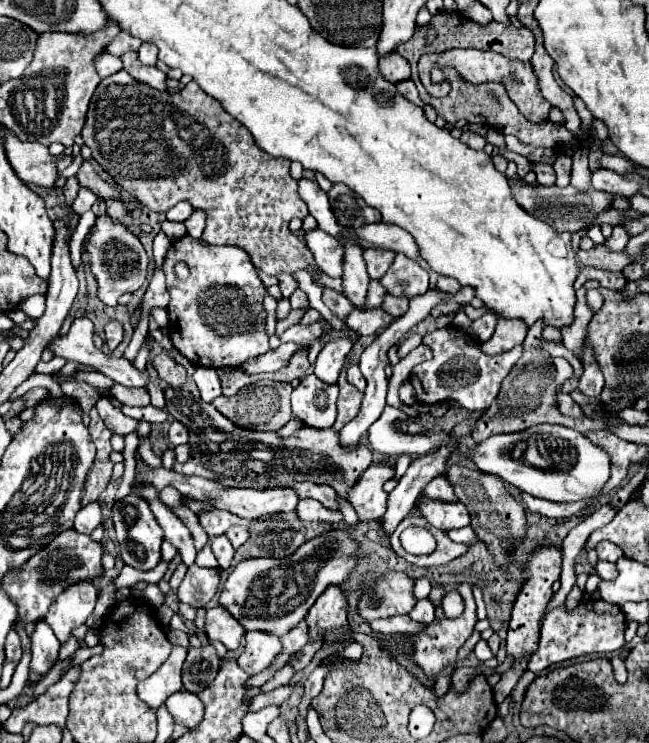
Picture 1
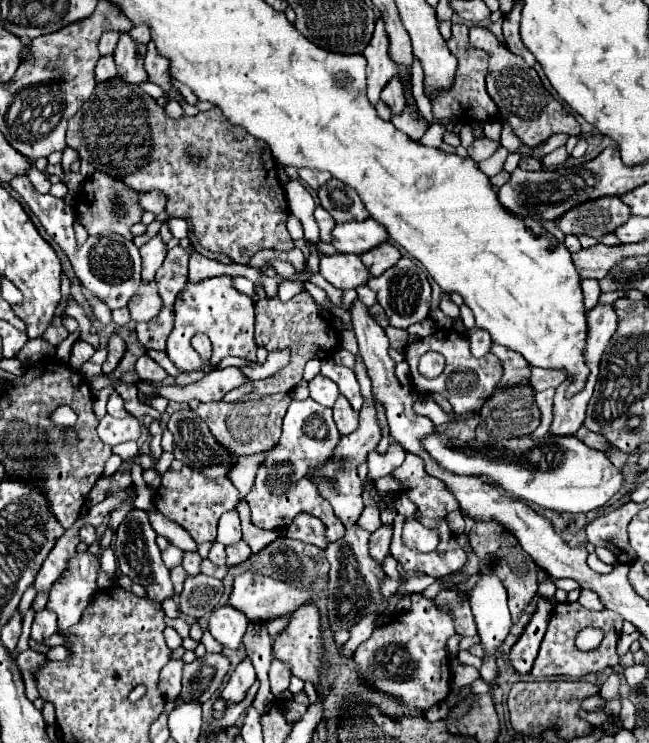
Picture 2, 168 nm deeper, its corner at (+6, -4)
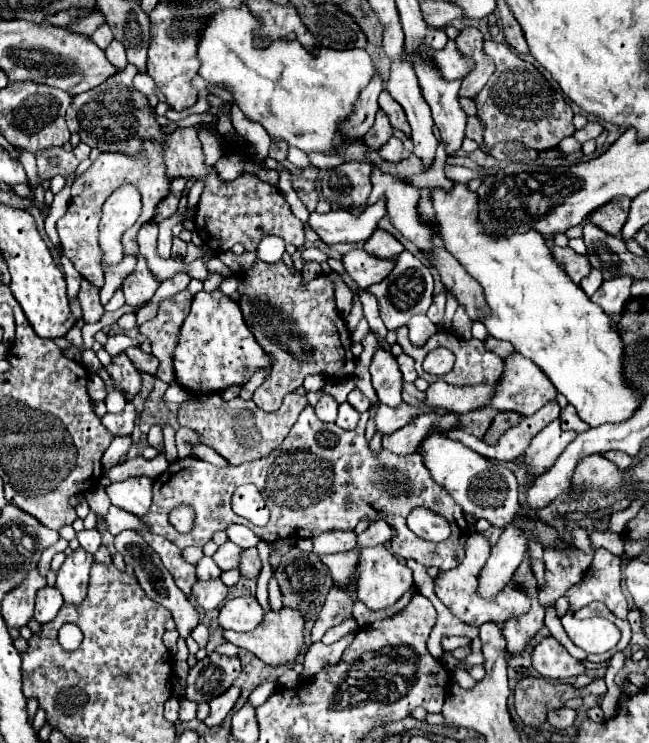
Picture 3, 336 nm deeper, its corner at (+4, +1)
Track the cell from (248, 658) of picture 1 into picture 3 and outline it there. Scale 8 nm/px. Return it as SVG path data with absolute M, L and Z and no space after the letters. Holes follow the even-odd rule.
M230 687L224 695L216 697L210 701L210 715L204 719L204 725L206 727L216 727L224 721L224 717L230 713L230 709L234 707L236 699L240 695L240 689L238 687Z

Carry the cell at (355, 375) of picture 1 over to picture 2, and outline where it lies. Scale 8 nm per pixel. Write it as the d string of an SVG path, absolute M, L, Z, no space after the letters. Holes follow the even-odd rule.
M332 358L330 360L322 360L322 374L328 376L330 380L334 380L340 388L340 394L344 394L348 398L348 402L352 404L354 410L360 410L364 400L362 400L362 394L360 394L360 384L358 384L358 378L354 374L354 370L350 368L344 368L344 366L338 366Z

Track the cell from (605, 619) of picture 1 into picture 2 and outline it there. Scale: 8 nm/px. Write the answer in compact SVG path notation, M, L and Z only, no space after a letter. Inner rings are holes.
M564 602L564 604L556 604L554 608L554 614L548 622L548 630L544 634L544 640L542 640L542 646L540 646L540 652L538 652L538 658L534 662L534 668L532 668L532 676L540 678L540 676L570 676L570 678L582 678L590 672L600 672L600 670L606 670L606 668L614 668L618 664L618 654L616 654L616 642L622 634L622 616L618 616L616 612L610 612L610 610L586 610L582 608L578 602ZM588 626L594 626L594 628L600 628L604 632L604 638L602 638L602 644L594 650L578 650L576 648L576 634Z

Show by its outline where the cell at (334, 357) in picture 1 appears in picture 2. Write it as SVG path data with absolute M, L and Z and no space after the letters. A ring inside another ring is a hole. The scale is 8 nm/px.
M318 374L314 376L310 382L308 382L308 388L310 388L310 398L314 398L316 402L320 402L322 406L328 406L332 408L336 398L338 398L338 384L334 384L332 380L326 380L326 376Z

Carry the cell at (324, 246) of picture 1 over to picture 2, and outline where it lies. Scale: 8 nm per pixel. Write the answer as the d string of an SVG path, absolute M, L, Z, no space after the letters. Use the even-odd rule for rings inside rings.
M322 254L320 258L320 274L336 288L358 288L360 284L366 284L370 278L370 272L360 262L360 256L348 256L348 254Z

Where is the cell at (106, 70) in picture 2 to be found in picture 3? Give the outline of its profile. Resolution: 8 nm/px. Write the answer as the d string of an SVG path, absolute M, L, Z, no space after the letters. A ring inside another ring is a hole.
M116 39L108 45L108 49L106 49L106 57L108 57L108 61L110 61L114 67L118 67L118 69L124 69L124 67L128 65L124 45L122 45L120 41L116 41Z

